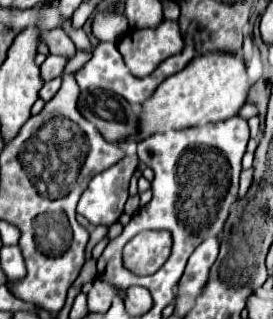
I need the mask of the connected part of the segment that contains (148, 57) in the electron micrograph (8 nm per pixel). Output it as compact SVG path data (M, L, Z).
M162 20L156 28L128 30L118 50L134 76L148 76L160 62L184 48L176 20Z

